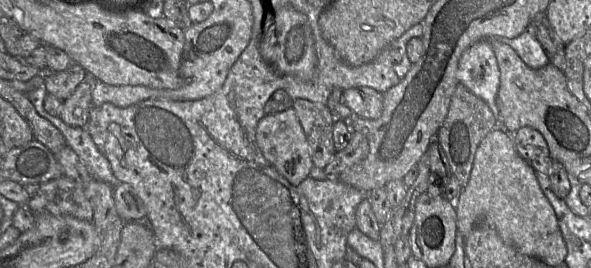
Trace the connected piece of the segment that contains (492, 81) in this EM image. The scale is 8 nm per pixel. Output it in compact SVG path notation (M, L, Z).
M489 40L474 43L464 51L459 60L457 78L488 104L500 122L497 106L500 71Z

